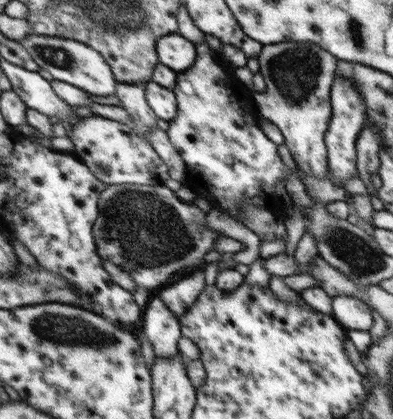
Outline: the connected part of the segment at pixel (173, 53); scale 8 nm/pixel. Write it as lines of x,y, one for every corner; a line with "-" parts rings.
169,34
159,39
158,57
161,62
176,72
190,69
198,58
195,45
180,34

